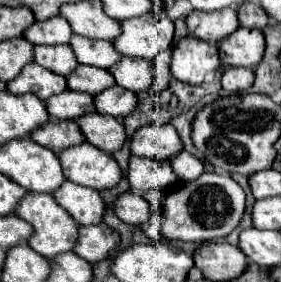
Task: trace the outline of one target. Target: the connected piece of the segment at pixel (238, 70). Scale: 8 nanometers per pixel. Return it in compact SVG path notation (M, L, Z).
M229 67L221 75L221 85L227 93L239 93L253 85L253 71L245 67Z

